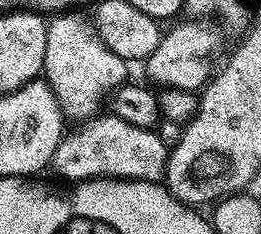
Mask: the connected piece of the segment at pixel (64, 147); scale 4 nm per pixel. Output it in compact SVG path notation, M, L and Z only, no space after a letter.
M95 115L83 120L79 129L63 136L56 147L52 169L69 183L90 182L95 179L125 179L128 181L161 182L166 176L168 148L154 129L134 127L113 115Z

